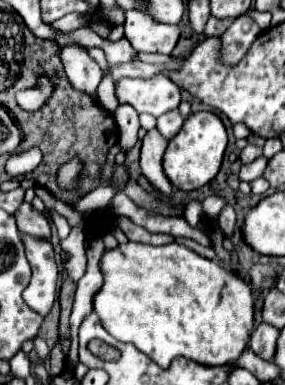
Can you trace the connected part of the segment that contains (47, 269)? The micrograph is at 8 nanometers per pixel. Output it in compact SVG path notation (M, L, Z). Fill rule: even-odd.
M38 238L22 240L26 246L26 258L32 266L32 280L24 290L24 300L40 314L48 314L56 300L58 288L58 266L54 260L52 244Z

